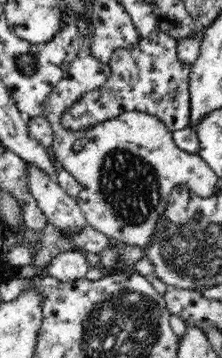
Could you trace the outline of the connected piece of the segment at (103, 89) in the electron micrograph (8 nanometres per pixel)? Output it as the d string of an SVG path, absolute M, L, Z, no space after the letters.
M156 28L152 33L143 37L134 49L126 48L124 51L124 63L110 63L110 77L108 81L89 92L86 97L78 99L64 115L62 124L72 130L91 128L101 121L112 119L124 112L135 112L141 110L143 113L152 113L160 118L160 121L171 131L178 131L189 126L190 119L190 98L189 79L191 66L180 61L177 54L178 41L171 35L166 35L161 29Z

